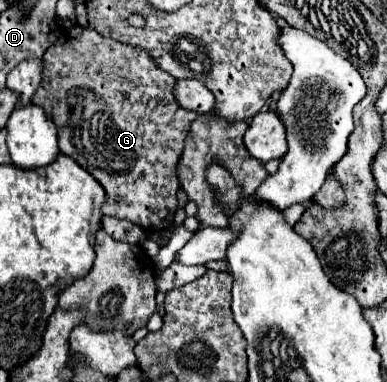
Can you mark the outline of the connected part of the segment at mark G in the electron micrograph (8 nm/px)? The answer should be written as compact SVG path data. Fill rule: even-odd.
M79 25L67 29L59 41L47 49L43 63L41 87L35 91L31 103L51 113L59 131L61 153L75 159L105 187L107 203L103 205L103 215L131 221L147 231L169 229L177 211L177 161L183 153L183 139L189 133L189 125L197 119L193 111L183 109L175 101L173 91L177 79L163 73L145 49L107 39Z

